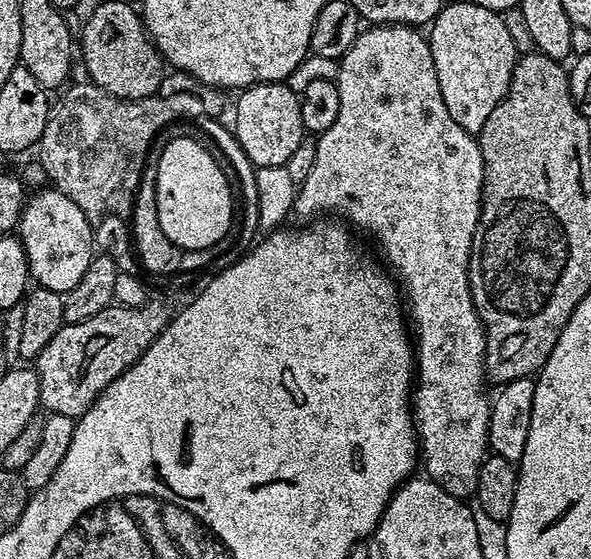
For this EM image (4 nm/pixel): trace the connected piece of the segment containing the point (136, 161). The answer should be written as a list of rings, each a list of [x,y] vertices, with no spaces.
[[[82,80],[78,86],[72,86],[70,85],[60,95],[62,98],[58,102],[56,99],[49,107],[47,128],[43,128],[43,136],[39,143],[40,169],[53,181],[50,183],[56,189],[62,190],[71,200],[75,200],[75,204],[79,204],[81,211],[90,220],[100,220],[109,216],[128,219],[133,213],[141,173],[155,136],[161,130],[172,127],[174,125],[172,122],[177,122],[180,118],[201,120],[206,114],[199,108],[199,104],[191,101],[186,95],[123,100],[111,96],[103,88],[94,86],[88,80]]]

